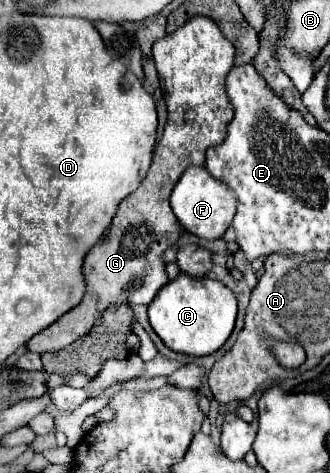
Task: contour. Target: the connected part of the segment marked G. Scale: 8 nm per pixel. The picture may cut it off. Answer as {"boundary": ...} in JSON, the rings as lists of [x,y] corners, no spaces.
{"boundary":[[[200,16],[188,20],[178,32],[156,40],[152,46],[152,58],[168,106],[168,122],[160,142],[156,144],[148,176],[136,192],[120,202],[110,228],[86,256],[86,294],[82,302],[52,326],[36,334],[28,342],[30,352],[44,354],[72,344],[86,336],[110,306],[118,306],[120,302],[150,304],[156,292],[168,282],[166,262],[162,256],[184,234],[184,228],[168,204],[168,196],[182,172],[188,166],[202,166],[206,150],[222,144],[226,138],[226,126],[234,116],[234,108],[224,82],[234,66],[234,46],[222,36],[222,32],[218,32],[218,26],[212,20]]]}

